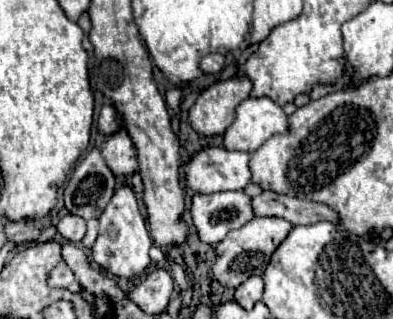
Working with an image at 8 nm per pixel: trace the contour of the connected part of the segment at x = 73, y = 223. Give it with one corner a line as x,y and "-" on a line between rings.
66,215
66,217
60,219
60,223
56,225
56,229
58,229
58,233
64,239
68,239
72,243
80,243
82,237
84,237
84,233
86,233
86,221
82,217

